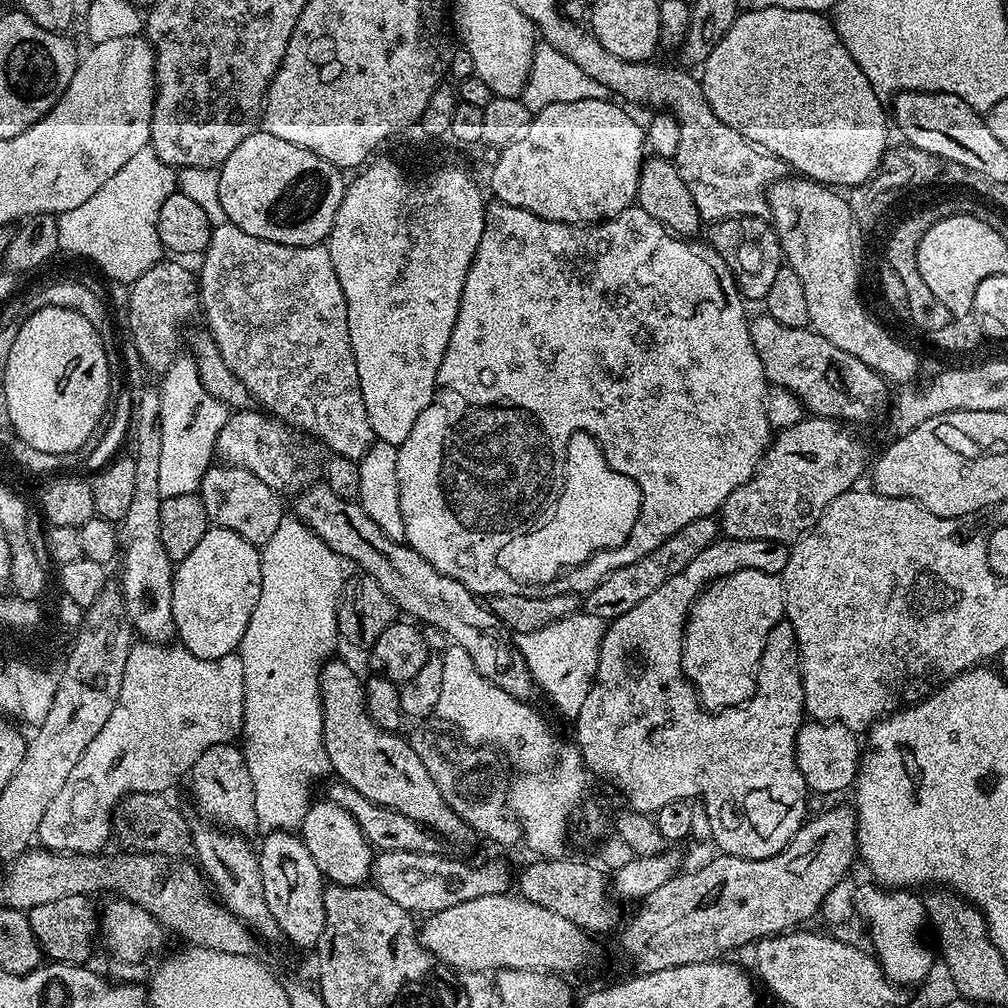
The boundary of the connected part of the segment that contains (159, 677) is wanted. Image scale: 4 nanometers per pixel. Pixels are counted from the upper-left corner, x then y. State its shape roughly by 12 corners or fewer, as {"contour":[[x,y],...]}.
{"contour":[[133,643],[114,714],[42,818],[96,854],[244,723],[238,654]]}

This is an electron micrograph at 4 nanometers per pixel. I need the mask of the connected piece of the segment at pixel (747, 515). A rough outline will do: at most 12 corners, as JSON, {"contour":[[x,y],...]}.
{"contour":[[839,420],[779,429],[718,513],[730,540],[791,546],[860,475]]}

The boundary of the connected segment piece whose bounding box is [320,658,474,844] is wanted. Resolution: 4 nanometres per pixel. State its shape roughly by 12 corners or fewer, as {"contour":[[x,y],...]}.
{"contour":[[320,671],[332,772],[445,841],[471,826],[403,735],[366,710],[365,681]]}

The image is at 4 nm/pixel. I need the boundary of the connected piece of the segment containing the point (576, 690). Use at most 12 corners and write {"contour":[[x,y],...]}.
{"contour":[[575,612],[517,635],[568,720],[595,683],[608,622]]}

